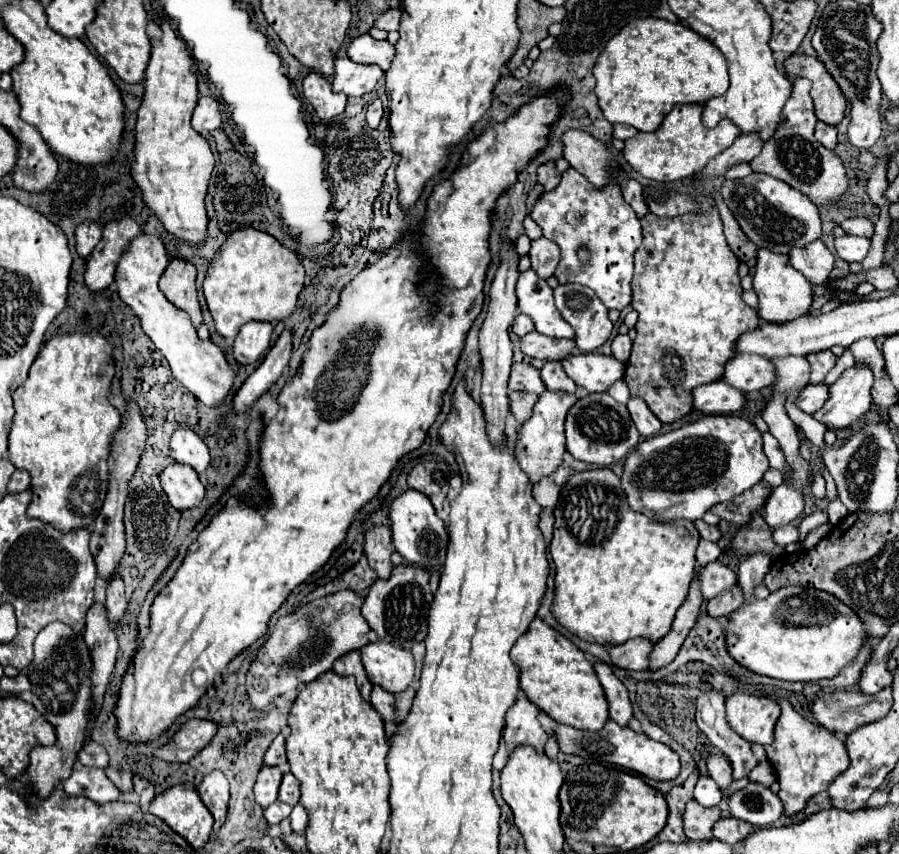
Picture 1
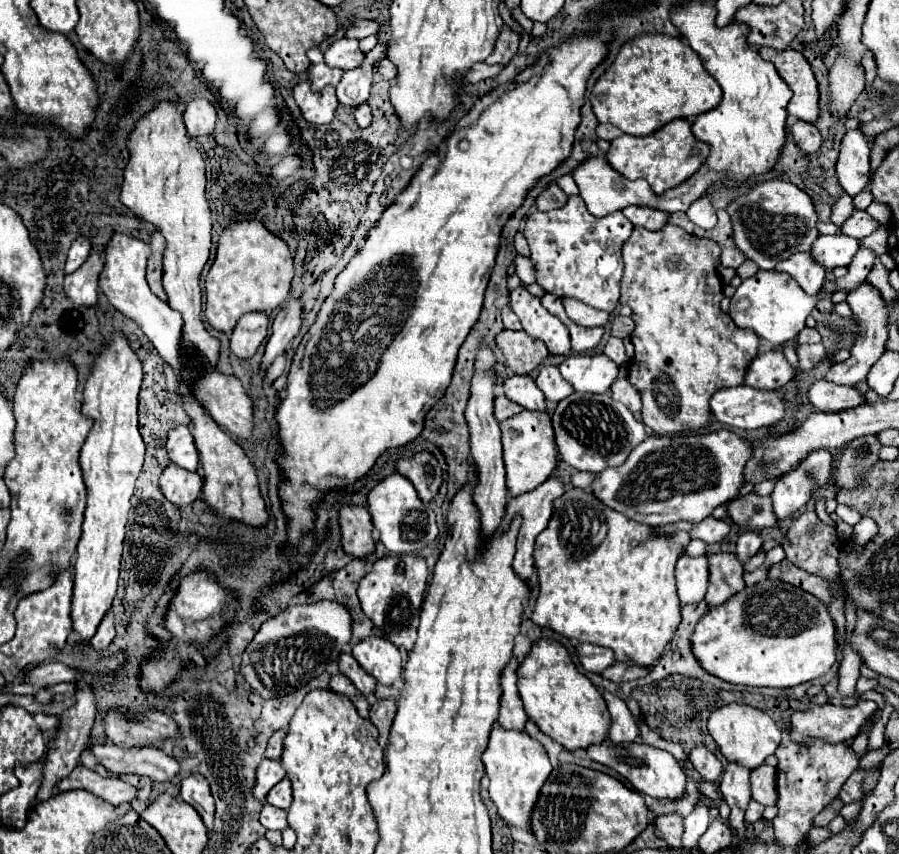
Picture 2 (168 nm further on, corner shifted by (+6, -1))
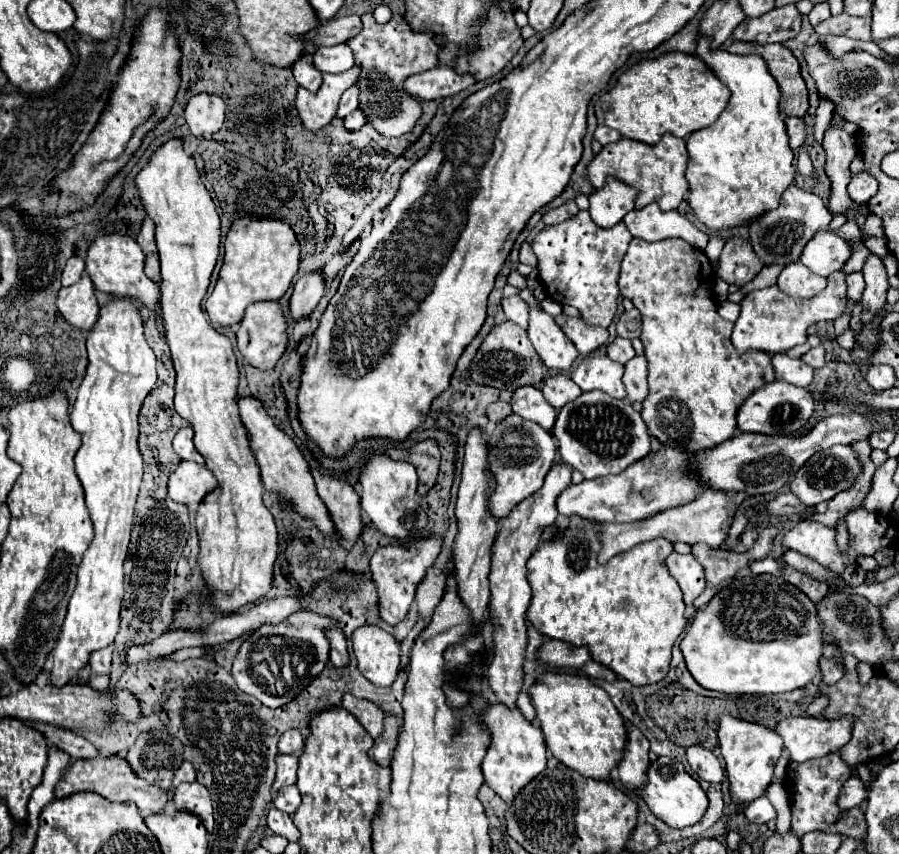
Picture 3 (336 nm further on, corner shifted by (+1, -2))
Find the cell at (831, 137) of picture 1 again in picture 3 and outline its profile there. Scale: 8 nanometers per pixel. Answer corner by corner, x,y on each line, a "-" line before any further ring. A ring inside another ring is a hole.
786,118
786,130
790,136
790,146
800,150
806,142
806,124
802,118

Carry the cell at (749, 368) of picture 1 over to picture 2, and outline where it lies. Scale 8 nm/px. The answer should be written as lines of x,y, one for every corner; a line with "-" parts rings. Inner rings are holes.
779,349
759,353
749,365
749,375
745,375
745,385
755,389
781,389
795,377
795,369
789,365

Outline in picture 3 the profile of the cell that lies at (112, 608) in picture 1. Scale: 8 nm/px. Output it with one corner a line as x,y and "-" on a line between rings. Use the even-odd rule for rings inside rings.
114,644
106,646
104,650
96,650
96,652
90,656
90,666
92,666
94,672
98,672
98,674
108,674
108,672
110,672
112,650
114,650

